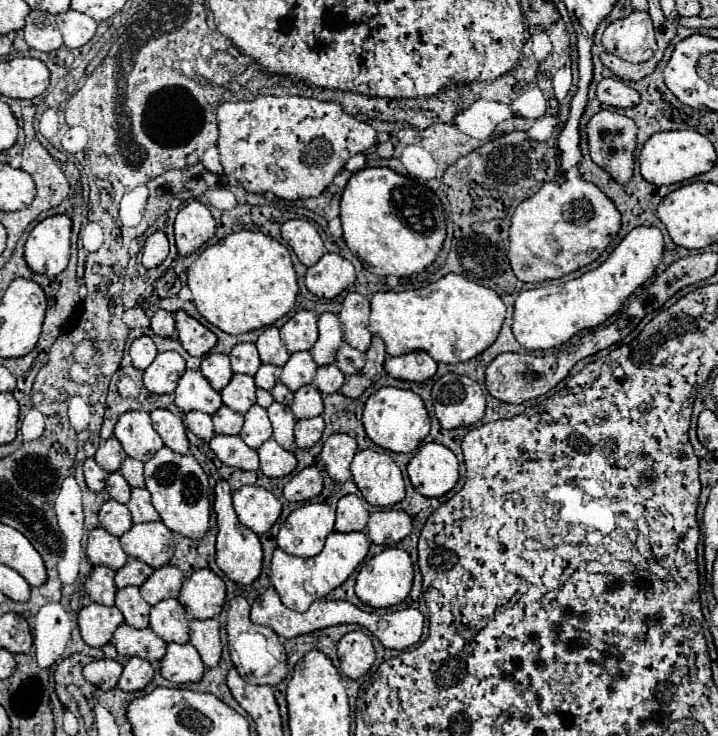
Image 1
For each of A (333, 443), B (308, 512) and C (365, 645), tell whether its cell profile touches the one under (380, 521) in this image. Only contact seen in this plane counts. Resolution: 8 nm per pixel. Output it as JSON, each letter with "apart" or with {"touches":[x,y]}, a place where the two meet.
{"A":"apart","B":"apart","C":"apart"}

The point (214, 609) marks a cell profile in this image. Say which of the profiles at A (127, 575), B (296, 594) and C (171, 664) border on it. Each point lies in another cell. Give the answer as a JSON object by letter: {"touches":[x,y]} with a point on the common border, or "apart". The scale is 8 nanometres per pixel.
{"A":"apart","B":"apart","C":"apart"}

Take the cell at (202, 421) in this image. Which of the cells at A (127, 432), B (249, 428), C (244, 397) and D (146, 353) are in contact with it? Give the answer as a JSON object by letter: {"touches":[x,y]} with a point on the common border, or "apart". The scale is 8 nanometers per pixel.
{"A":"apart","B":"apart","C":"apart","D":"apart"}

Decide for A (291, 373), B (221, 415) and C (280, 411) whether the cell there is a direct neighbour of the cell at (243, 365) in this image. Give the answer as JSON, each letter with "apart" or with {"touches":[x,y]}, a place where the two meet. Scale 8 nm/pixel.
{"A":"apart","B":"apart","C":"apart"}

